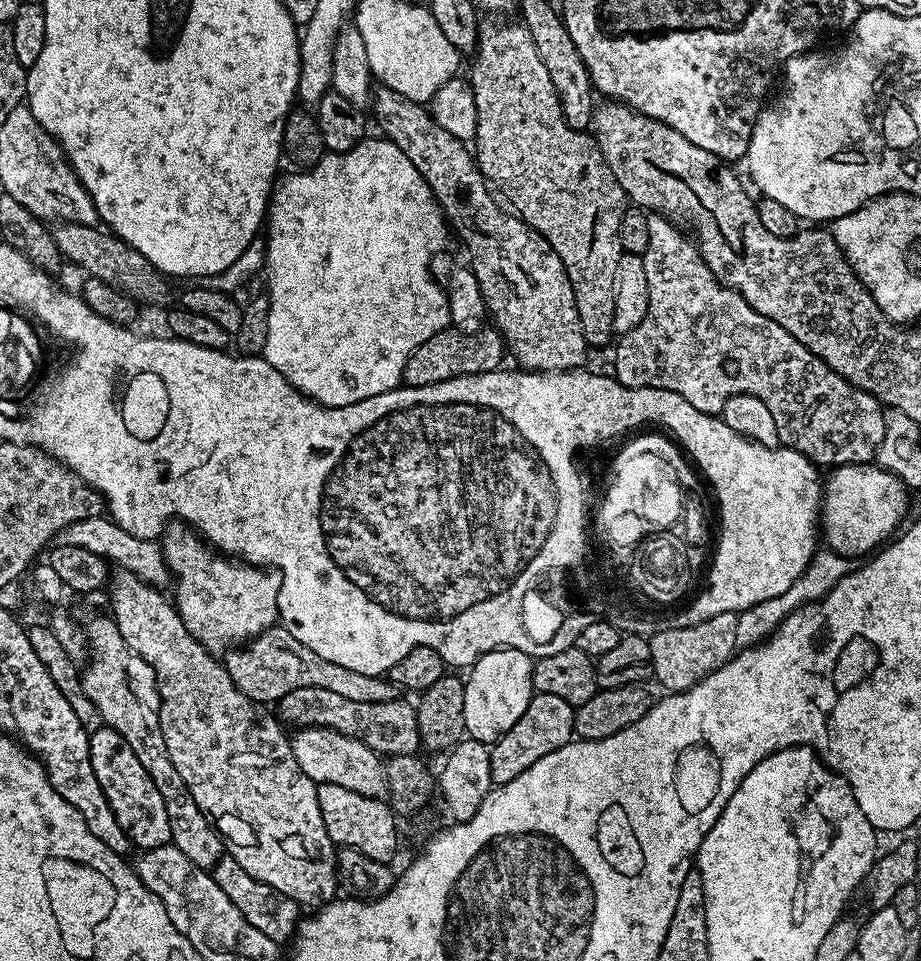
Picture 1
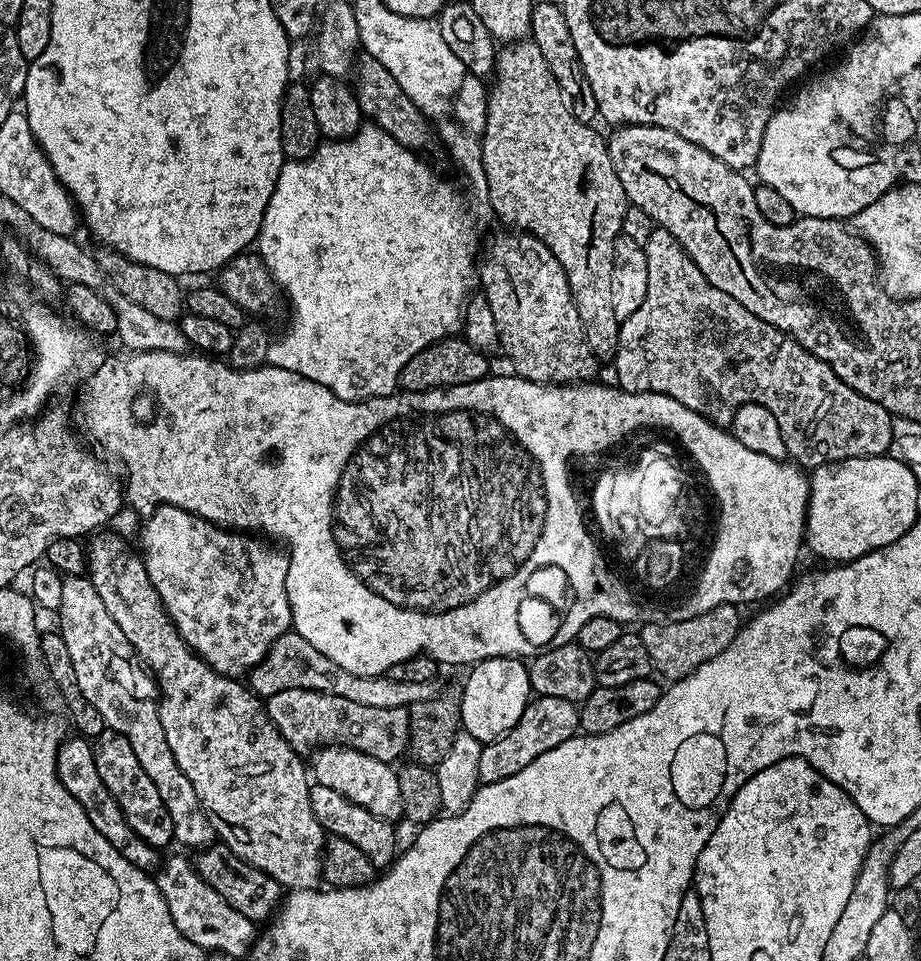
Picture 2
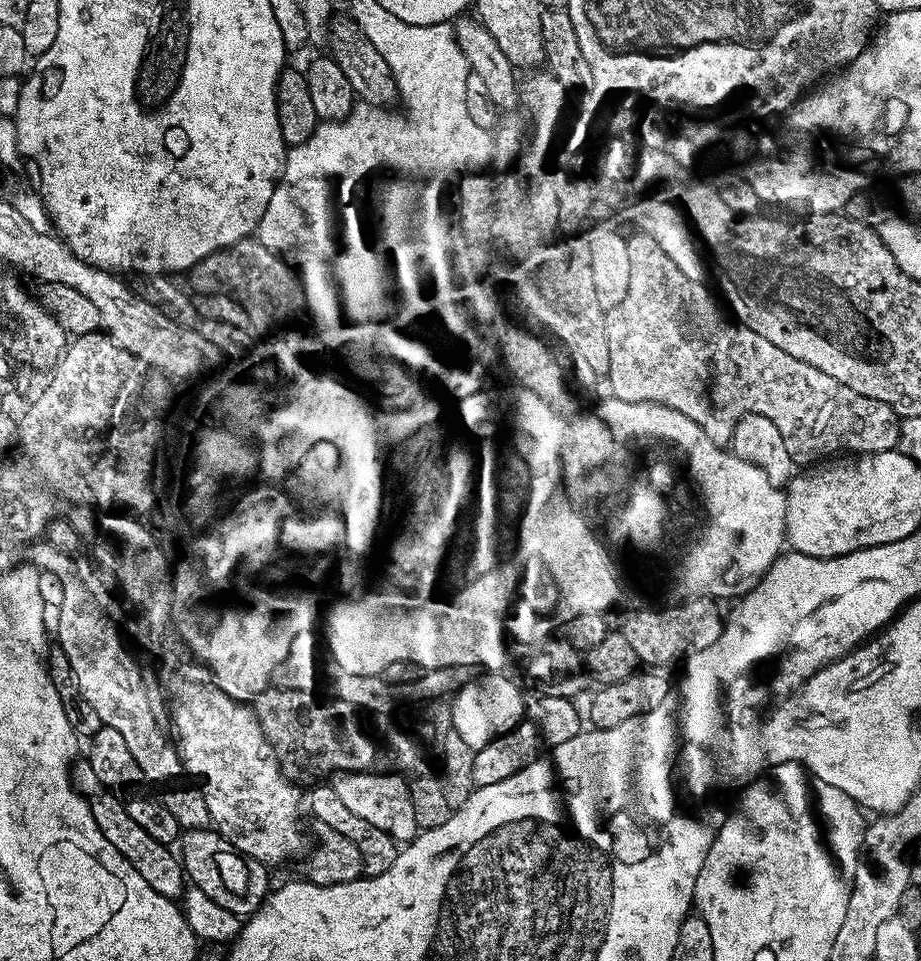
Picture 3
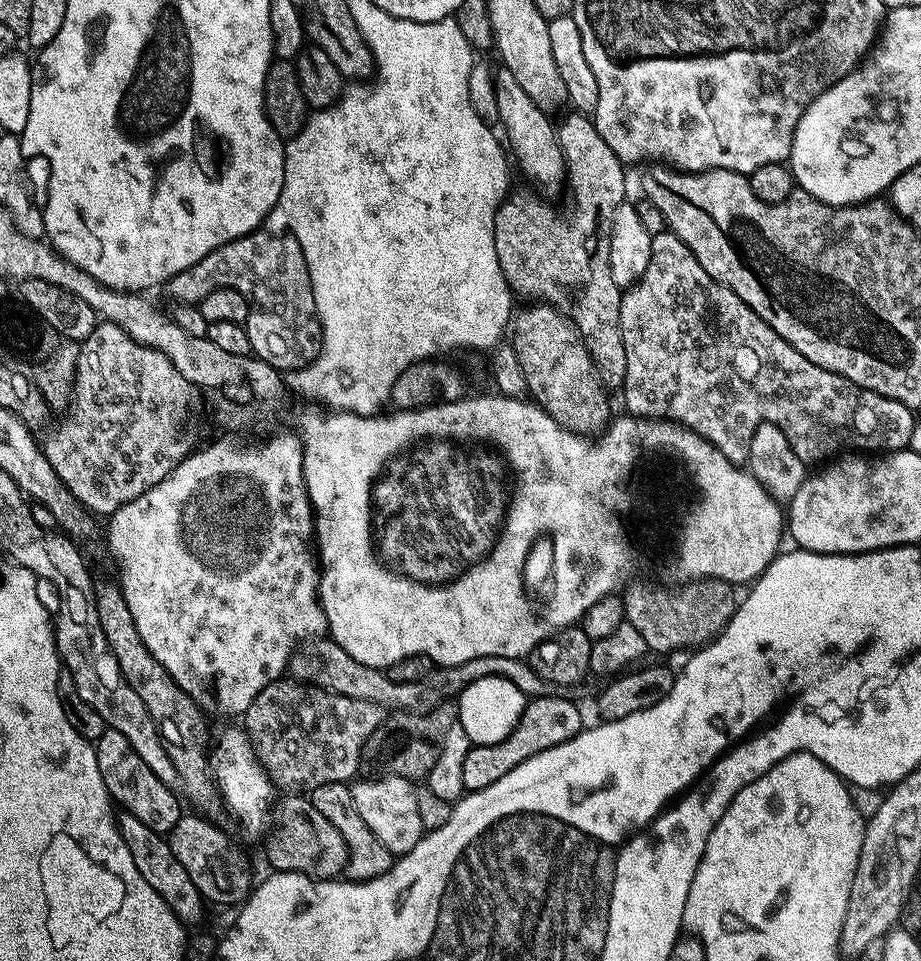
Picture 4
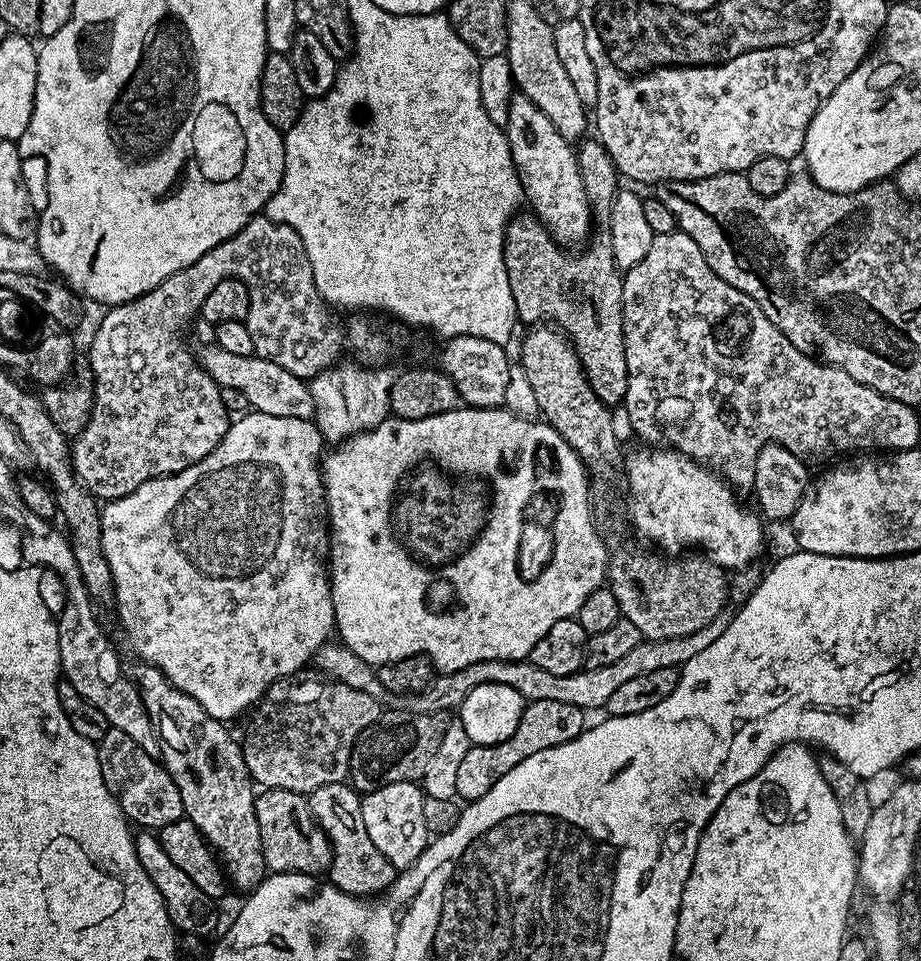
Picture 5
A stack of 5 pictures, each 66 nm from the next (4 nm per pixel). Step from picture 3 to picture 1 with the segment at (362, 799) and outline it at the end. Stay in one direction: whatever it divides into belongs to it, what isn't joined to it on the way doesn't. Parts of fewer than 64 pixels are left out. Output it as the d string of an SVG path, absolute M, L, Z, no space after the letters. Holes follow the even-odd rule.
M302 728L295 734L297 736L291 737L294 758L314 783L346 786L346 790L354 790L354 794L377 798L387 793L388 783L381 757L370 750L370 746L358 742L358 738L338 734L329 728Z

